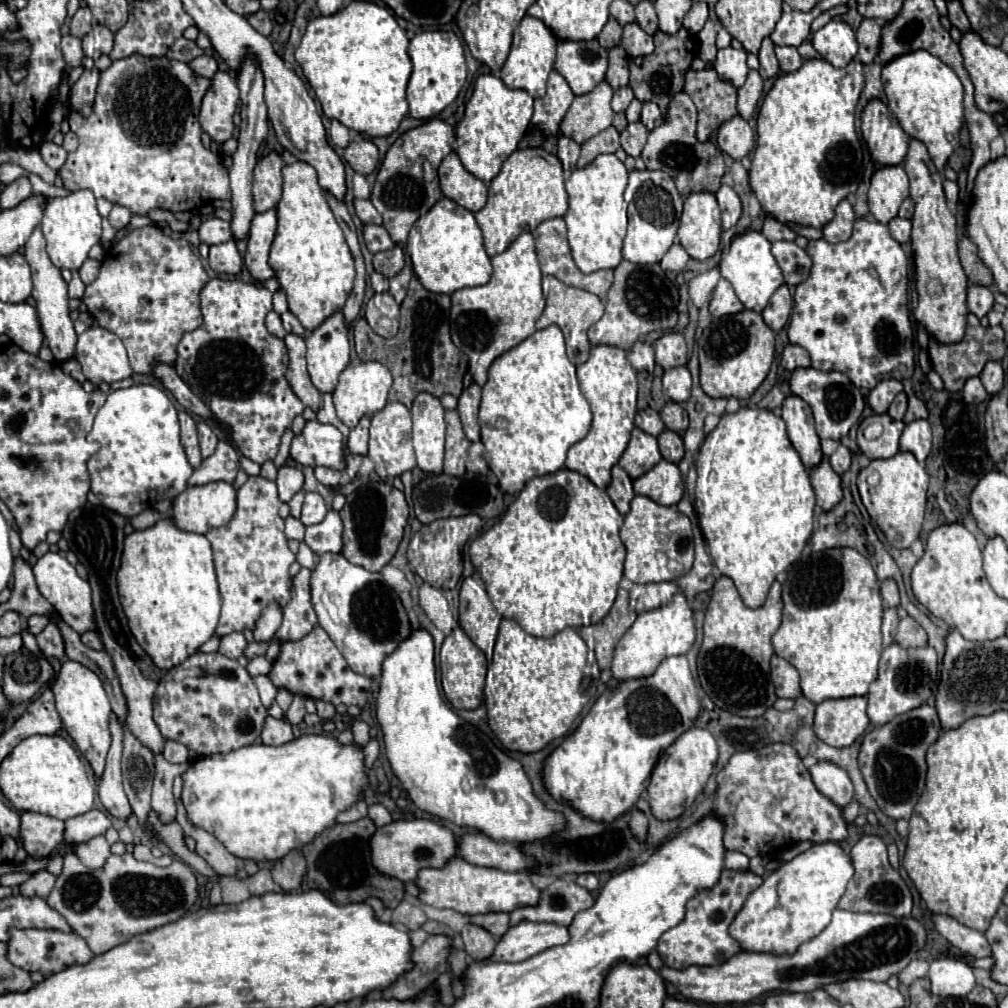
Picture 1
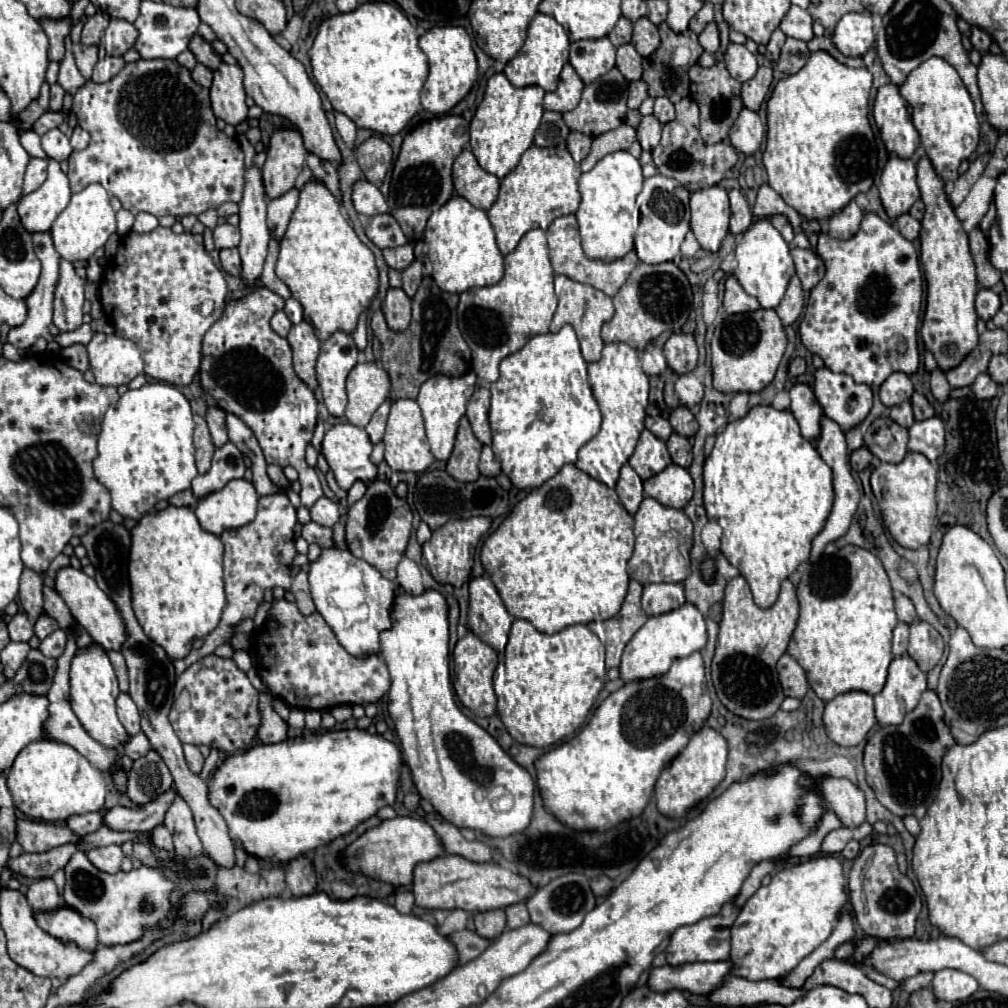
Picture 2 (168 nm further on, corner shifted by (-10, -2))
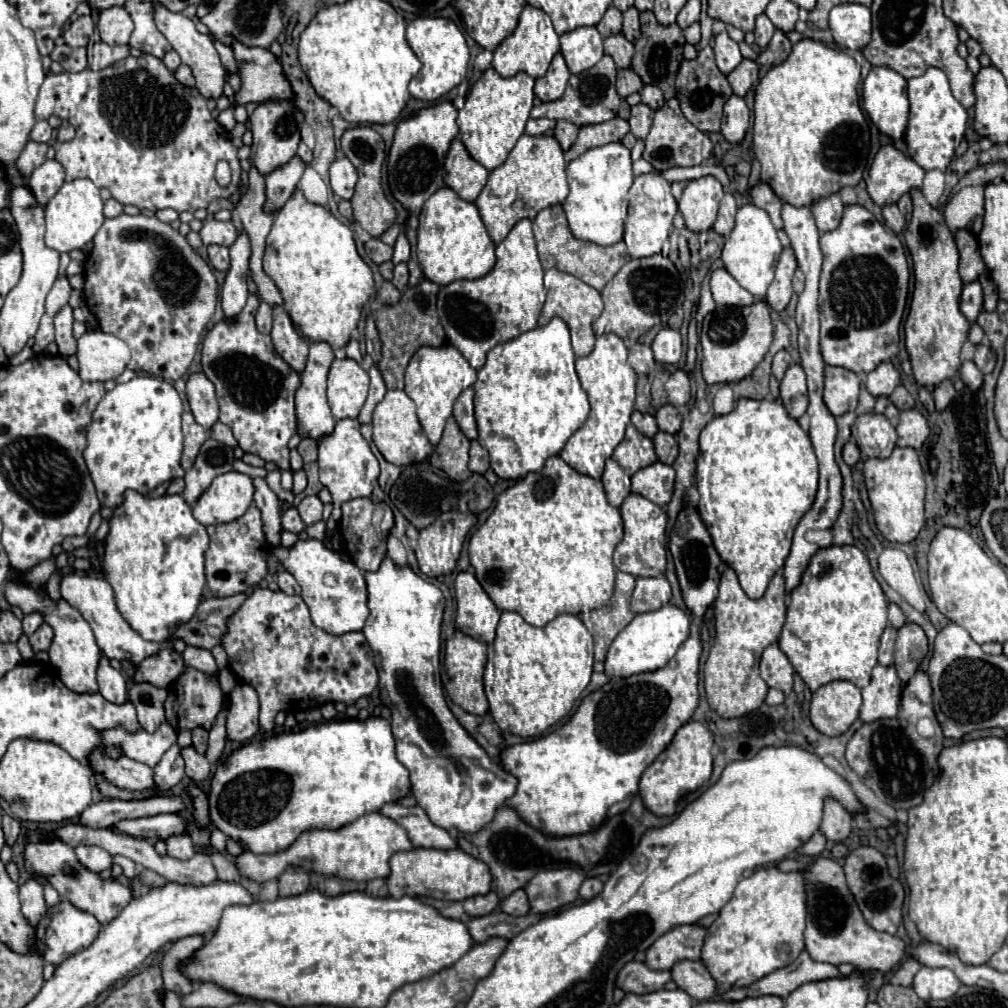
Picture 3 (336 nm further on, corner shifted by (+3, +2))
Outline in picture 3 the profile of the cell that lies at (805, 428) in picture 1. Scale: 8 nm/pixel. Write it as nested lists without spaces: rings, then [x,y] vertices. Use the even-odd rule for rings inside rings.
[[[801,364],[789,366],[781,380],[781,400],[793,418],[801,418],[809,406],[807,380]]]

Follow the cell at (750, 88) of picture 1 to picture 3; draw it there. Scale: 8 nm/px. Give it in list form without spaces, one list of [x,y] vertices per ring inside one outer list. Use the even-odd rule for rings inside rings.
[[[743,60],[727,78],[733,92],[737,96],[745,96],[747,90],[759,80],[759,66],[755,60]]]

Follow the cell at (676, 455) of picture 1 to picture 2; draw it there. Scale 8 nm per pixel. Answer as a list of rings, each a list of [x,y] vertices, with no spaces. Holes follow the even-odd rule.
[[[672,434],[666,444],[668,444],[668,452],[672,456],[672,462],[682,466],[682,468],[688,468],[690,462],[692,462],[692,444],[690,444],[690,440],[680,436],[680,434]]]

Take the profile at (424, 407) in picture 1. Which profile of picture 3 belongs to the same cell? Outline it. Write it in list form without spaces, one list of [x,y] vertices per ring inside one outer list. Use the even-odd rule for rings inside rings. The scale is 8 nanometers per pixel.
[[[443,344],[441,348],[419,348],[411,356],[405,370],[405,392],[417,404],[419,422],[431,444],[439,442],[457,396],[465,388],[473,386],[475,380],[477,380],[477,370],[471,368],[469,362],[463,358],[463,354],[451,344]]]

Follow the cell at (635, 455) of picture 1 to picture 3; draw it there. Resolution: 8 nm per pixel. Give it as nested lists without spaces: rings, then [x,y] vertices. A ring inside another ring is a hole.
[[[633,424],[627,426],[627,434],[623,438],[623,442],[615,448],[613,460],[617,460],[617,464],[625,470],[625,474],[633,476],[637,470],[657,462],[655,450],[653,450],[653,442],[651,438],[643,436],[641,432],[635,430]]]

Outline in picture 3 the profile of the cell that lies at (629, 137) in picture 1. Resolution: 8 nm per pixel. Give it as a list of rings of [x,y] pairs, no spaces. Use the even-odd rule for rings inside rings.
[[[637,104],[631,108],[629,126],[631,126],[631,132],[635,134],[635,138],[647,138],[651,120],[653,120],[653,110],[647,104]]]

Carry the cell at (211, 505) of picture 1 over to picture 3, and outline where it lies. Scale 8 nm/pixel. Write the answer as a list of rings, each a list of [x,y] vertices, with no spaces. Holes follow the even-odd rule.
[[[227,472],[213,480],[193,506],[193,516],[203,524],[237,520],[253,502],[253,480],[241,472]]]

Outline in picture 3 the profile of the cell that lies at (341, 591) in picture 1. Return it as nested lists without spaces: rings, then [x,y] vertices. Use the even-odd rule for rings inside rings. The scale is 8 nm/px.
[[[307,538],[297,540],[291,548],[287,558],[283,560],[283,568],[295,576],[301,586],[301,598],[311,610],[313,624],[329,634],[345,634],[357,632],[363,628],[369,608],[367,608],[367,586],[363,572],[353,564],[345,562],[339,552],[329,550],[323,542]]]

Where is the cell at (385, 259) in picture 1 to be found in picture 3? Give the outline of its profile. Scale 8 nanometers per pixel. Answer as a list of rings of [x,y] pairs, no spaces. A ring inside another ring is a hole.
[[[369,238],[365,242],[365,252],[375,264],[383,264],[383,262],[391,260],[391,256],[393,256],[393,248],[383,244],[379,238]]]

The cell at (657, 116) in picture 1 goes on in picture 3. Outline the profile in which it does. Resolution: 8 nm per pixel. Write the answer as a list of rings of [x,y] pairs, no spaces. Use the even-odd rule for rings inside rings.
[[[647,84],[647,86],[643,86],[639,94],[641,94],[641,102],[647,104],[647,106],[651,106],[653,110],[657,110],[657,108],[661,108],[661,104],[665,104],[661,88],[657,88],[655,84]]]

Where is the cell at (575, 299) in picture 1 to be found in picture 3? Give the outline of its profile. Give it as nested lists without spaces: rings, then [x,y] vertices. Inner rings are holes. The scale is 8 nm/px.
[[[551,268],[544,274],[544,286],[547,288],[547,299],[539,316],[539,324],[545,326],[553,316],[559,316],[567,322],[569,330],[571,330],[571,340],[573,340],[573,350],[575,356],[587,356],[591,354],[593,346],[595,346],[595,334],[591,330],[591,324],[599,318],[599,314],[603,312],[603,300],[601,294],[591,288],[589,284],[585,284],[583,280],[561,272],[557,268]]]

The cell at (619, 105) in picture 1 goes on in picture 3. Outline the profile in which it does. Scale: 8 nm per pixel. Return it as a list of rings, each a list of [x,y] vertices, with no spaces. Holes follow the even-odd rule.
[[[623,68],[617,70],[617,94],[621,98],[627,98],[633,92],[639,92],[643,88],[641,78],[631,70],[631,68]]]

